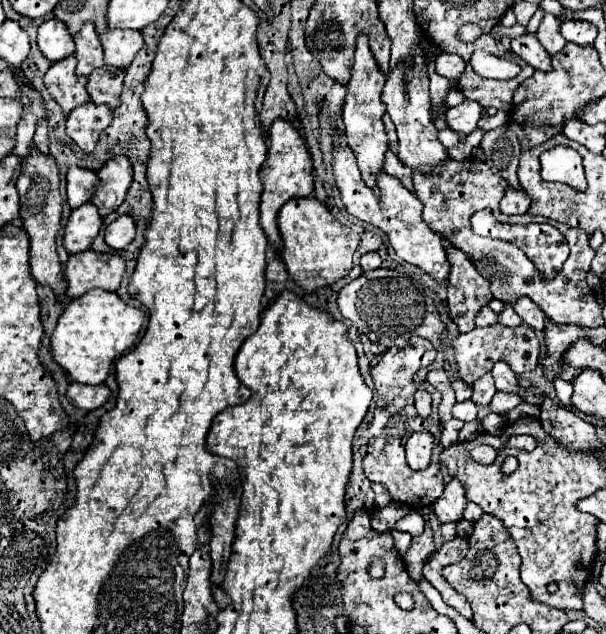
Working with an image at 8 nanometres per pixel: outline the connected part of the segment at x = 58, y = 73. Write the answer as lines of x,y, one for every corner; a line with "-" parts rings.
68,56
60,62
54,62
50,70
44,76
44,84
52,98
60,104
62,112
68,114
76,106
90,102
90,96
86,92
86,80
84,76
76,76
76,56

